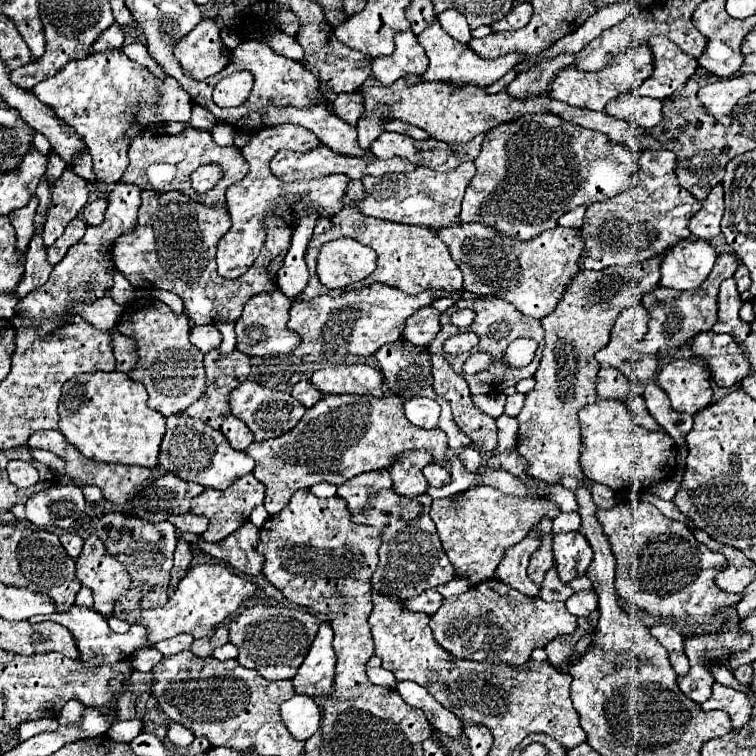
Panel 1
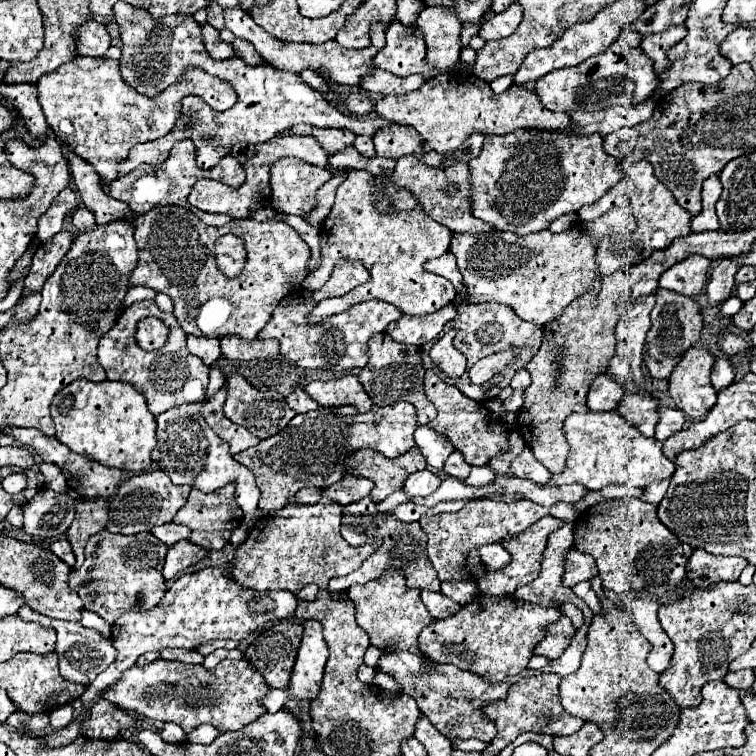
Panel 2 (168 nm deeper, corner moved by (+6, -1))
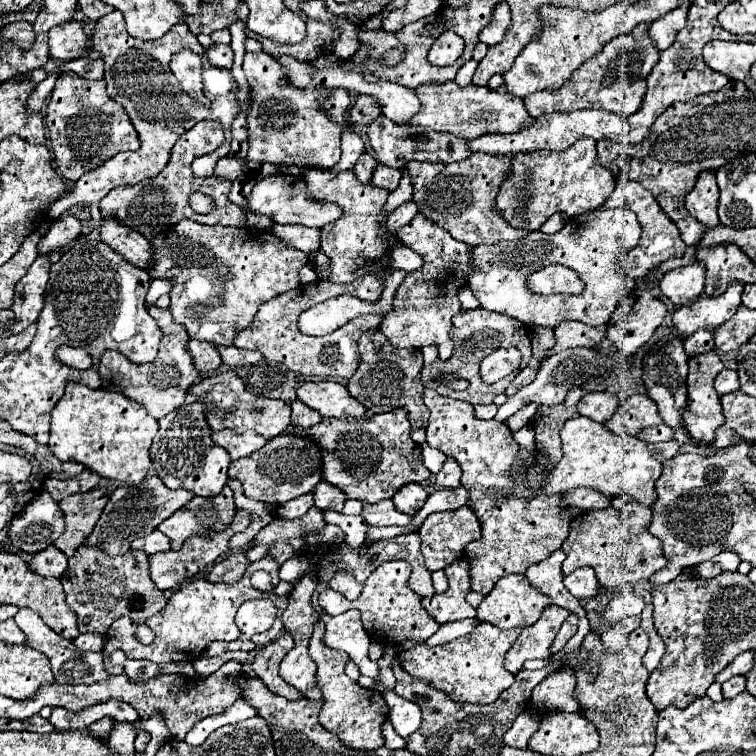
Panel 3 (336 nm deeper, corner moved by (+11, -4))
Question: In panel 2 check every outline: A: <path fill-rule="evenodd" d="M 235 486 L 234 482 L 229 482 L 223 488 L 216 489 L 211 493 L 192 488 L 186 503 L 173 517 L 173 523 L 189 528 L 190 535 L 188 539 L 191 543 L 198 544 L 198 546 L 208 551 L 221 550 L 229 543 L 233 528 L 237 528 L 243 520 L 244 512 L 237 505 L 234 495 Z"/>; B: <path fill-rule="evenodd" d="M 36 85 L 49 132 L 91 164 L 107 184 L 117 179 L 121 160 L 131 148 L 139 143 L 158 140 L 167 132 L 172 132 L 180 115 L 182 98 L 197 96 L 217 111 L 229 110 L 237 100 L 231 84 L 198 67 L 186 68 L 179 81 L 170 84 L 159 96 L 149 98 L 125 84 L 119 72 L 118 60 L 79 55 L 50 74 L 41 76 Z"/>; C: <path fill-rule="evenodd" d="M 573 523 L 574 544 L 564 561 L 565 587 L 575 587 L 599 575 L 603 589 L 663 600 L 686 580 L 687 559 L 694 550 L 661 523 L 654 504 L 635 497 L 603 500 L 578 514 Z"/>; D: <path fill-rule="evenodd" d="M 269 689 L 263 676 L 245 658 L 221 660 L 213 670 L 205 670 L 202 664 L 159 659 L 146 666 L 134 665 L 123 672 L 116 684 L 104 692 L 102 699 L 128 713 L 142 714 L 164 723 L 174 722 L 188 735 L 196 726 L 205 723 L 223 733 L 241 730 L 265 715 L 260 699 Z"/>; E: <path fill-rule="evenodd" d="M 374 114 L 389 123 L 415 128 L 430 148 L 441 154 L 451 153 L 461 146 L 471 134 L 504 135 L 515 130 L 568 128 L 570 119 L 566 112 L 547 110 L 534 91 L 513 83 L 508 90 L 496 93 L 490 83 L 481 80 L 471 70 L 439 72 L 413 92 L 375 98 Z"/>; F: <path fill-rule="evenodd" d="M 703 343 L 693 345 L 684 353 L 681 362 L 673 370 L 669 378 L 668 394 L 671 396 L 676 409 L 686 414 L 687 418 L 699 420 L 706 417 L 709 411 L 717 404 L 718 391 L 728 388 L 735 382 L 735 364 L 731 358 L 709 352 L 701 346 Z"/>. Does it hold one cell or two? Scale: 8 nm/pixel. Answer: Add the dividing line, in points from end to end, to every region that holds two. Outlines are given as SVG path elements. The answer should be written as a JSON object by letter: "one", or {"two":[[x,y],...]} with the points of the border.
{"A":"one","B":"one","C":{"two":[[573,547],[588,553],[593,558],[598,574]]},"D":"one","E":"one","F":{"two":[[717,354],[709,375],[711,384],[717,391]]}}

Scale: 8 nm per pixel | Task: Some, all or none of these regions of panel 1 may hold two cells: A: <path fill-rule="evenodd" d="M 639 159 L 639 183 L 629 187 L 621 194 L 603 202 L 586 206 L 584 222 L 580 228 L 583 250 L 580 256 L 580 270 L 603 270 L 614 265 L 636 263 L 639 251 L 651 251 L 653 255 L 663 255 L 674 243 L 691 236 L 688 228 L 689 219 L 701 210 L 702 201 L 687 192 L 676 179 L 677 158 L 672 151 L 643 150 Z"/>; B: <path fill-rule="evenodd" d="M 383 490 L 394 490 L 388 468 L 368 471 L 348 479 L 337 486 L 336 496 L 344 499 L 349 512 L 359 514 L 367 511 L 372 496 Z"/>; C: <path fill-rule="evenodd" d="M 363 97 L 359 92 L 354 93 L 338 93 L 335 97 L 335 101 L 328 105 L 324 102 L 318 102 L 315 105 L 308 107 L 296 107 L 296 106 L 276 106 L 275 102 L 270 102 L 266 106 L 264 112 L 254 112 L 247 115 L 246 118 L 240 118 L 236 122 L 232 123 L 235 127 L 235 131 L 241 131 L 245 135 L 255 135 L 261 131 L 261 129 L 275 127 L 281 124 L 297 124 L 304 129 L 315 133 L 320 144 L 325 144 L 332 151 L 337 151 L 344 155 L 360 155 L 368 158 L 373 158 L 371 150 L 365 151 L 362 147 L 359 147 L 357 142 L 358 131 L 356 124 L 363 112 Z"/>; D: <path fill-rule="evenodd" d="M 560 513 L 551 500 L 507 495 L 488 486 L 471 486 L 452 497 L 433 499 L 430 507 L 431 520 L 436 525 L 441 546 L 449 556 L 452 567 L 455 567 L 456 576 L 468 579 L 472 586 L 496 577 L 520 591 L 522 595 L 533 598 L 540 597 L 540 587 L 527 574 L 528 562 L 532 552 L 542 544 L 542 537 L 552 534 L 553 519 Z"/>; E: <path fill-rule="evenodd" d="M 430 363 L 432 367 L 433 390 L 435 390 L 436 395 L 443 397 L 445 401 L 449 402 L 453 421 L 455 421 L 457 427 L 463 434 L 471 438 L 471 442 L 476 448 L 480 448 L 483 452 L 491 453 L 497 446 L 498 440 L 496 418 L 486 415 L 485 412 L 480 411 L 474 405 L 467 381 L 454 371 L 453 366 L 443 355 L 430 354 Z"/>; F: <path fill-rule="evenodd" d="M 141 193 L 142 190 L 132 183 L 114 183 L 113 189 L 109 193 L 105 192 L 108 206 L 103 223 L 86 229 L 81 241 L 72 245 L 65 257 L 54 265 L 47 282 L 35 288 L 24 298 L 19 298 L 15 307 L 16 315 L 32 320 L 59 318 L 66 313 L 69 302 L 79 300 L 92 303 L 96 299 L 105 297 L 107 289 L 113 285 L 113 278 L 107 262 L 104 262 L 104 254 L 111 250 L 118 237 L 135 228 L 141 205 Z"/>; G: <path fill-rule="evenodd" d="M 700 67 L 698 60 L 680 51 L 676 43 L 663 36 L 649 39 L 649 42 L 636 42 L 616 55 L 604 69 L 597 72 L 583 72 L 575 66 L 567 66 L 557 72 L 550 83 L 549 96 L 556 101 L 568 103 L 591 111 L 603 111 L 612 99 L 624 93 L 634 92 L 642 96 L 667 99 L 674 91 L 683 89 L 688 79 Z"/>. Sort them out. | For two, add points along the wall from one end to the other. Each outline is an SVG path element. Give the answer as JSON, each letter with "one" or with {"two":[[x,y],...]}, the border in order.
{"A":"one","B":"one","C":{"two":[[328,104],[338,116],[355,126]]},"D":{"two":[[552,519],[542,517],[523,538],[513,544],[503,554],[494,570],[494,576]]},"E":"one","F":"one","G":{"two":[[648,42],[647,46],[652,56],[652,72],[634,91]]}}

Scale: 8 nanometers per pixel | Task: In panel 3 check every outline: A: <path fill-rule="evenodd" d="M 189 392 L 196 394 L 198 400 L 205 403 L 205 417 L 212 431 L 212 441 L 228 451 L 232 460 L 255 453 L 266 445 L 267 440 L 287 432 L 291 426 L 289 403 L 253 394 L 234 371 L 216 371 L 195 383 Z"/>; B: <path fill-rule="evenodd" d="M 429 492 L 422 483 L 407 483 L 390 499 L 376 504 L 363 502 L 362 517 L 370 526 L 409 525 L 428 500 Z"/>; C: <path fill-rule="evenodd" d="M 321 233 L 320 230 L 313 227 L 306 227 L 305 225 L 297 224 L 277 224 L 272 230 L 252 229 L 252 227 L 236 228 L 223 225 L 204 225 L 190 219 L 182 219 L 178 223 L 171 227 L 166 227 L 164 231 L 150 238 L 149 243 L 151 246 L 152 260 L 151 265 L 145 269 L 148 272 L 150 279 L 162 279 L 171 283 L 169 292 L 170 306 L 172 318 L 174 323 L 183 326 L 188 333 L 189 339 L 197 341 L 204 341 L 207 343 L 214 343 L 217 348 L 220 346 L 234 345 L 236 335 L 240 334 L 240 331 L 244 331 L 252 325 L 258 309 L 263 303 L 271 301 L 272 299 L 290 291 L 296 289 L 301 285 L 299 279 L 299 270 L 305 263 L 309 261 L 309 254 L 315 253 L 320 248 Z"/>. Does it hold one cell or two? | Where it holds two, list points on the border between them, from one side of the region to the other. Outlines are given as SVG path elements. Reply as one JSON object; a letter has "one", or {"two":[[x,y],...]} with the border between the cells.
{"A":{"two":[[212,432],[221,428],[229,428],[239,433],[251,430],[260,434],[266,440]]},"B":{"two":[[392,498],[391,501],[398,509],[414,514]]},"C":{"two":[[270,231],[290,246],[303,250],[308,254]]}}

